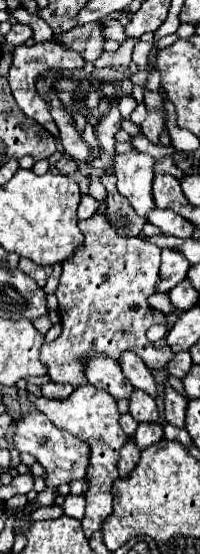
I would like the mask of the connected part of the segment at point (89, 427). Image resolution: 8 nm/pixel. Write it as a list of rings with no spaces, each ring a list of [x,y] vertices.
[[[87,384],[81,388],[75,388],[73,394],[69,398],[63,400],[49,400],[45,396],[33,396],[27,392],[27,398],[39,408],[39,412],[43,412],[57,428],[71,432],[73,436],[81,438],[83,442],[89,444],[91,448],[91,462],[87,466],[87,474],[85,478],[89,480],[89,488],[85,492],[85,516],[81,520],[83,524],[83,532],[87,538],[91,538],[93,532],[101,530],[105,518],[111,514],[113,506],[113,494],[111,494],[111,486],[115,482],[115,478],[119,478],[117,474],[117,460],[119,460],[119,450],[123,446],[123,442],[127,442],[127,434],[121,430],[119,426],[119,410],[115,404],[115,398],[103,390],[97,390],[95,386]]]

